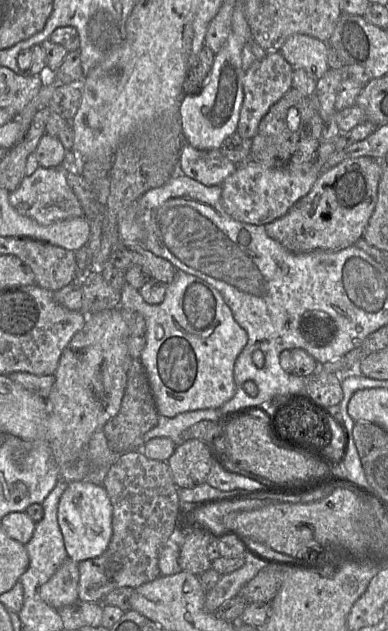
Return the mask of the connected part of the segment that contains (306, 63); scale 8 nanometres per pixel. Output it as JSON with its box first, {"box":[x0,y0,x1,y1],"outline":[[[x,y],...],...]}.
{"box":[280,34,329,80],"outline":[[[304,34],[292,35],[287,38],[280,52],[293,69],[304,69],[315,80],[329,69],[328,45],[317,38]]]}

